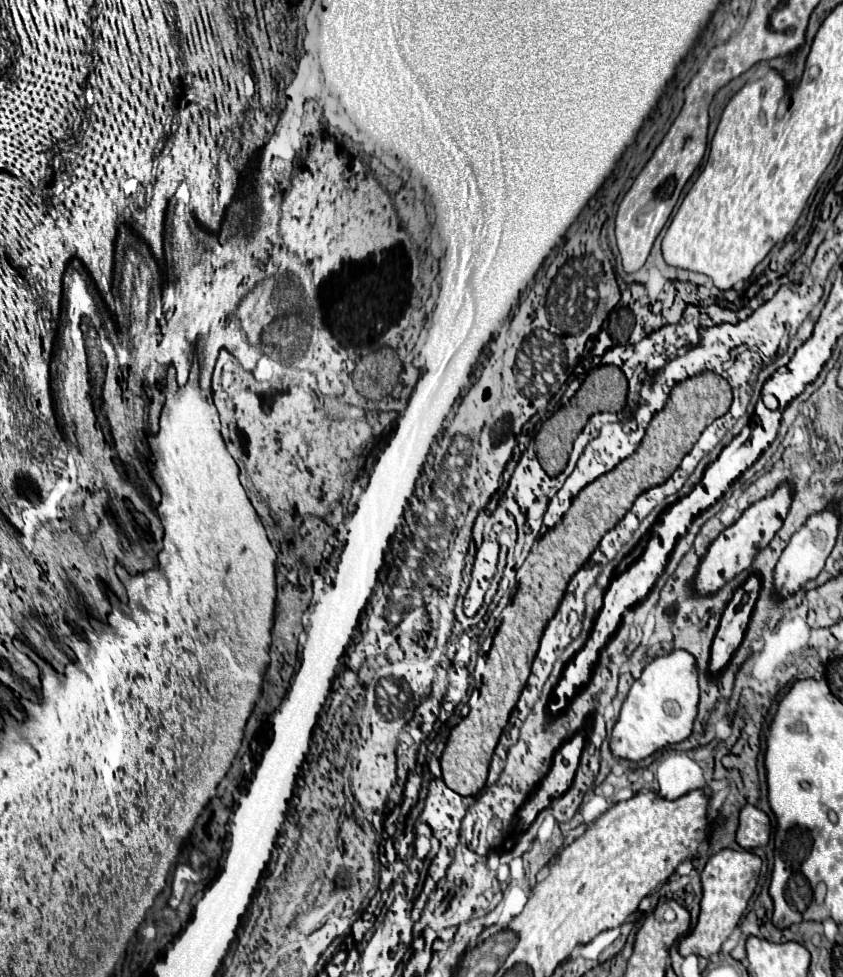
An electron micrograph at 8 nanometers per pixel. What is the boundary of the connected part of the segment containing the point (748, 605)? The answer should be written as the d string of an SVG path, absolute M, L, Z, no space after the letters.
M750 575L746 583L740 585L740 589L736 589L732 601L726 605L718 633L712 643L712 657L710 657L712 675L722 671L730 663L730 657L742 643L760 589L762 589L762 577Z

